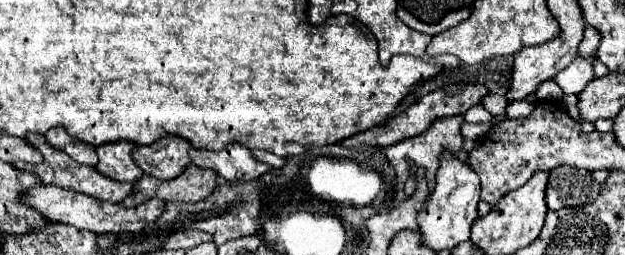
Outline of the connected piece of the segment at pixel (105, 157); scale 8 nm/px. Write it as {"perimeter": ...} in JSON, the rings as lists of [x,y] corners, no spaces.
{"perimeter":[[[129,140],[101,144],[97,148],[97,156],[99,156],[97,172],[119,182],[131,182],[131,184],[137,182],[143,176],[143,172],[141,168],[137,168],[137,164],[131,158],[133,146],[135,144]]]}

